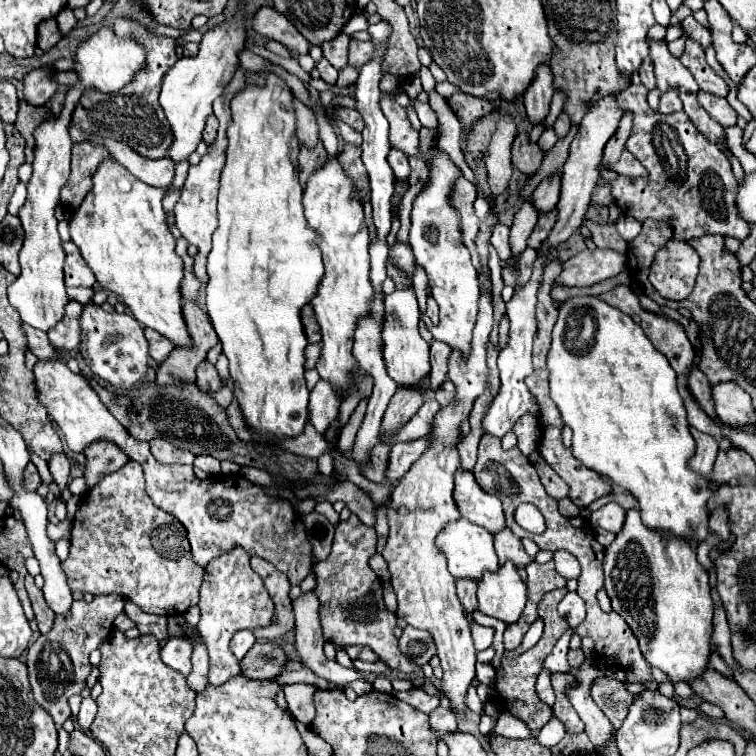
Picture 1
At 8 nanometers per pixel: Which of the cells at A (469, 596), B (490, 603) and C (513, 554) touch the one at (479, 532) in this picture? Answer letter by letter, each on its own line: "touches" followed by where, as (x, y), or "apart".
A: touches (466, 577)
B: touches (487, 570)
C: touches (495, 550)

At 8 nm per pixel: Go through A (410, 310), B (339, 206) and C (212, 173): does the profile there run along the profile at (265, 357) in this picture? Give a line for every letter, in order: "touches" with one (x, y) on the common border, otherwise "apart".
A: apart
B: touches (318, 245)
C: touches (219, 183)

